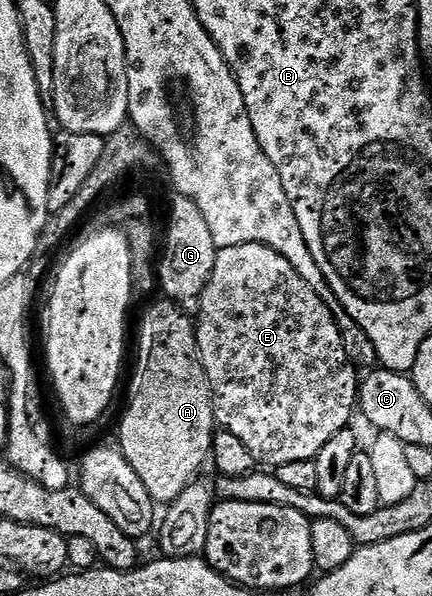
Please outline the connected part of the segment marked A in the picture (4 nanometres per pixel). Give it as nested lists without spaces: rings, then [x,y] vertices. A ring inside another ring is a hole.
[[[172,301],[150,302],[141,324],[137,327],[137,364],[133,367],[133,380],[129,383],[129,404],[121,419],[119,450],[125,460],[139,473],[139,481],[147,489],[154,504],[174,503],[189,484],[198,478],[204,463],[208,464],[213,450],[215,420],[213,417],[213,391],[207,373],[197,352],[195,323],[186,312]]]

